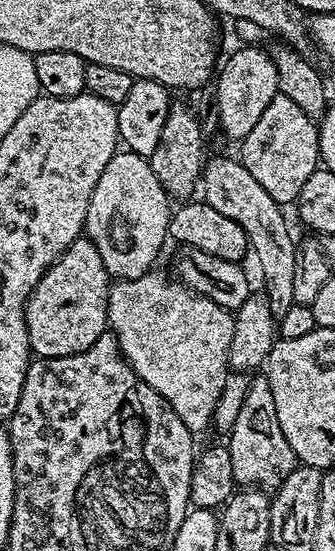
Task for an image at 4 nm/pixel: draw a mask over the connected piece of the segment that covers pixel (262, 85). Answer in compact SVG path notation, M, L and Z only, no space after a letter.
M236 49L228 57L228 62L221 64L218 69L218 76L215 78L216 85L216 117L220 120L220 129L229 137L233 143L243 141L246 135L250 135L254 123L258 123L258 119L262 119L262 111L266 111L266 107L270 107L270 103L280 92L280 80L278 79L278 71L272 62L271 52L260 49Z

